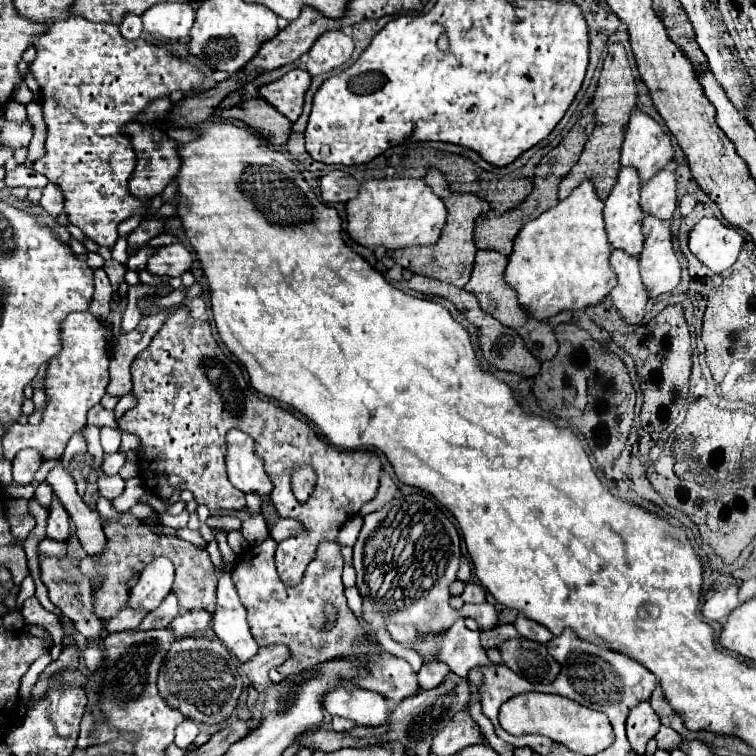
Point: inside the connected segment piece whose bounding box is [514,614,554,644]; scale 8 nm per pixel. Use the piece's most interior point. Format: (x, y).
(528, 628)

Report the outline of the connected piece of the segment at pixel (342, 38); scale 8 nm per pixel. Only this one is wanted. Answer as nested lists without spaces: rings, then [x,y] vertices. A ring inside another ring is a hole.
[[[328,30],[308,50],[306,70],[310,76],[326,74],[346,64],[352,52],[354,52],[354,42],[348,34],[344,34],[342,30]]]

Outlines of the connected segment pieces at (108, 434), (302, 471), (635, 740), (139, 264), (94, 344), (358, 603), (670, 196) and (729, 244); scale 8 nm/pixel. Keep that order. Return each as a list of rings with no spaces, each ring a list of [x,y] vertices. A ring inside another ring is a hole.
[[[110,426],[102,428],[102,446],[104,446],[104,452],[108,452],[108,454],[118,452],[120,440],[122,438],[120,438],[120,430],[118,428],[110,428]]]
[[[302,464],[296,466],[292,472],[292,492],[298,498],[298,502],[306,502],[316,486],[316,472],[312,466]]]
[[[644,702],[644,704],[638,704],[636,708],[632,708],[632,712],[626,720],[626,730],[628,730],[628,740],[632,744],[632,750],[636,754],[644,754],[646,744],[660,730],[660,718],[652,710],[650,702]]]
[[[144,246],[144,248],[140,248],[134,256],[130,256],[128,258],[128,262],[126,262],[126,266],[130,268],[130,270],[136,270],[136,272],[140,272],[140,270],[144,270],[144,264],[146,264],[146,258],[148,258],[148,254],[154,254],[154,250],[156,248],[148,248],[148,246]]]
[[[72,312],[60,324],[62,350],[48,362],[44,390],[46,390],[46,410],[38,426],[14,426],[2,436],[4,456],[14,458],[22,448],[34,448],[44,454],[44,458],[60,458],[68,440],[86,424],[86,414],[96,406],[106,394],[108,386],[108,362],[110,344],[108,328],[102,320],[90,312]]]
[[[348,588],[344,594],[346,594],[346,598],[348,598],[348,608],[360,618],[360,616],[362,616],[362,614],[360,614],[360,612],[362,612],[362,596],[360,596],[360,592],[358,592],[356,588]]]
[[[664,168],[642,184],[642,196],[640,196],[640,208],[646,214],[656,216],[658,220],[670,220],[676,210],[676,174],[670,168]]]
[[[702,218],[690,230],[690,252],[714,274],[726,272],[738,258],[742,248],[742,236],[736,228],[722,224],[718,218]]]

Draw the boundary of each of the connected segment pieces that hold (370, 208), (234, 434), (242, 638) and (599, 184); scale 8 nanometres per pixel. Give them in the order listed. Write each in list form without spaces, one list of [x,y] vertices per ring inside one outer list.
[[[382,178],[368,180],[360,186],[360,194],[346,204],[346,232],[366,246],[384,246],[388,250],[434,244],[446,224],[446,208],[442,200],[422,182],[414,178]]]
[[[232,430],[226,434],[228,454],[226,454],[226,468],[230,482],[244,494],[256,494],[262,502],[270,502],[272,482],[264,472],[258,456],[254,454],[252,438],[240,430]]]
[[[218,572],[218,608],[214,612],[214,632],[226,648],[240,660],[246,662],[258,652],[258,644],[250,634],[244,606],[236,596],[236,588],[228,572]]]
[[[618,42],[608,44],[608,56],[604,58],[602,74],[600,74],[598,88],[594,92],[592,104],[594,104],[596,126],[594,126],[594,132],[588,136],[586,148],[584,148],[580,160],[574,164],[570,174],[560,182],[560,188],[558,188],[558,198],[560,200],[564,200],[584,180],[590,180],[594,184],[596,194],[598,194],[600,200],[606,200],[610,190],[616,184],[616,178],[618,178],[618,172],[620,172],[620,148],[622,148],[624,132],[626,132],[626,126],[628,126],[630,112],[636,106],[634,76],[632,76],[628,58],[626,58],[626,50]]]

